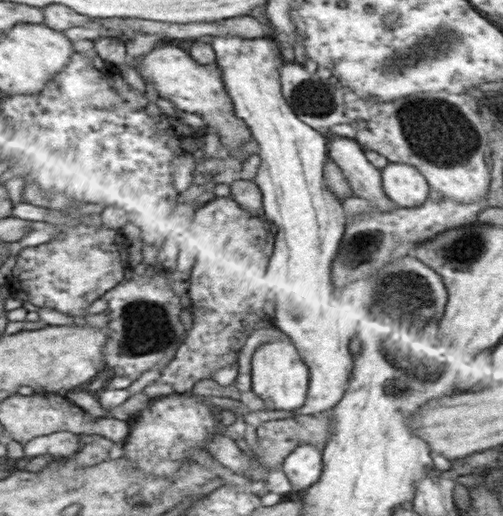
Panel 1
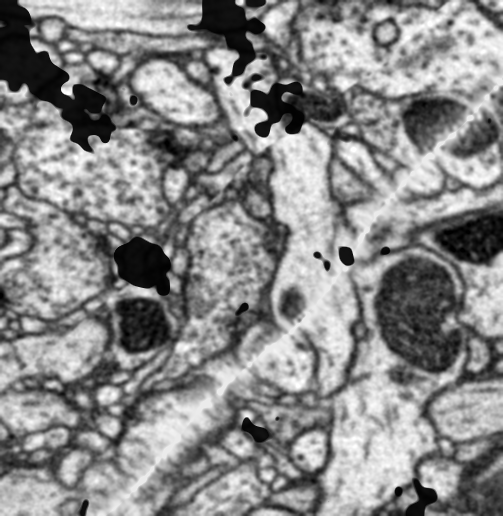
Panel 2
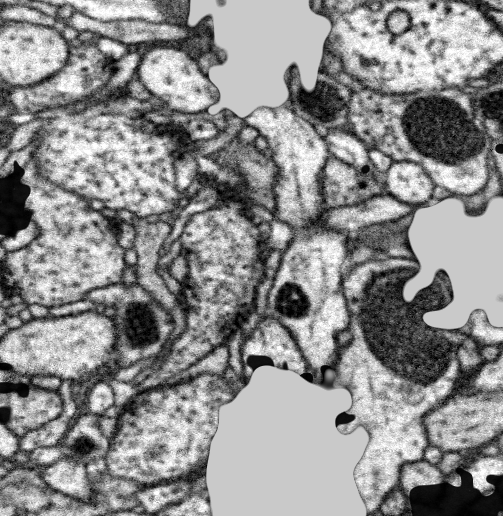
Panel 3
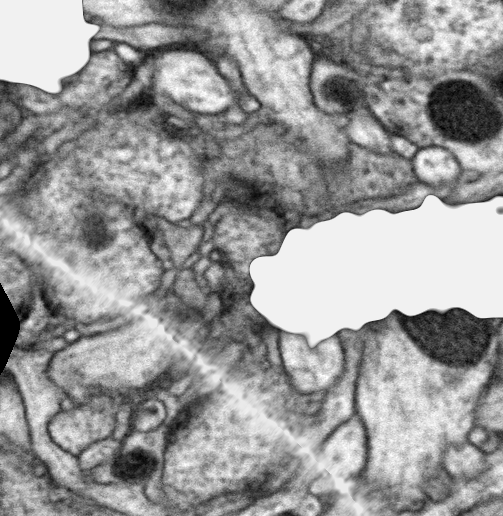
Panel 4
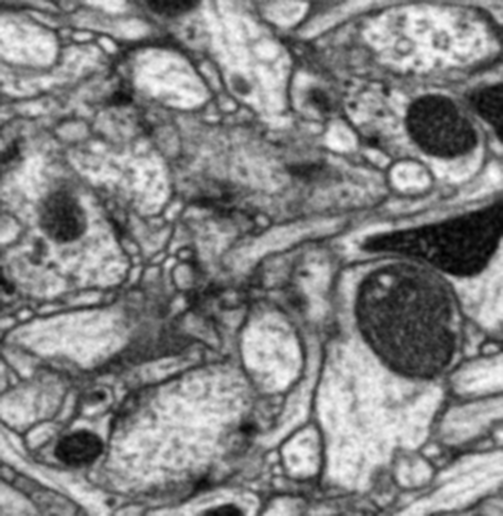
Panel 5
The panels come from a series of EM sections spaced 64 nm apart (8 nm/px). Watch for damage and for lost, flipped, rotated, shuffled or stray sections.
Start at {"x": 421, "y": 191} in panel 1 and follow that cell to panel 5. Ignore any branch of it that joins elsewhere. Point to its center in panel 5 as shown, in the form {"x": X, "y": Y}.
{"x": 407, "y": 177}

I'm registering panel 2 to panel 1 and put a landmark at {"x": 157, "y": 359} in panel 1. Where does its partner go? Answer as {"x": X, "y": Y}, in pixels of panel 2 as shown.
{"x": 153, "y": 356}

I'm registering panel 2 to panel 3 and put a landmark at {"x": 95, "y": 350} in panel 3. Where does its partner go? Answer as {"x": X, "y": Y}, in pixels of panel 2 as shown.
{"x": 97, "y": 349}

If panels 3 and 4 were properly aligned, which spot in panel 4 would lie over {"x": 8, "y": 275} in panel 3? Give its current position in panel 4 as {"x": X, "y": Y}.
{"x": 53, "y": 296}

